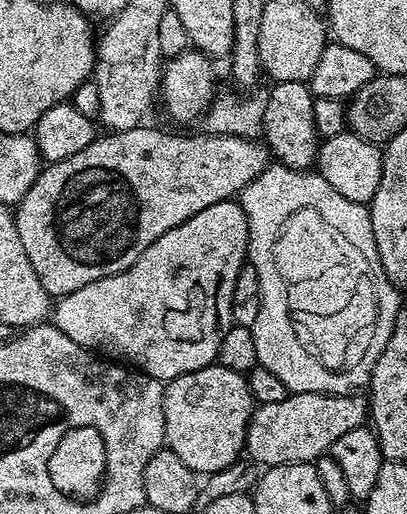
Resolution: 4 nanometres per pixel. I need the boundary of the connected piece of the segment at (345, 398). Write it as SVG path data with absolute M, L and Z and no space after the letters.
M290 393L283 401L275 401L275 405L263 403L254 410L245 429L245 451L248 458L260 463L262 468L288 463L313 463L320 455L328 455L331 445L335 445L343 433L366 426L369 418L369 404L361 393Z

